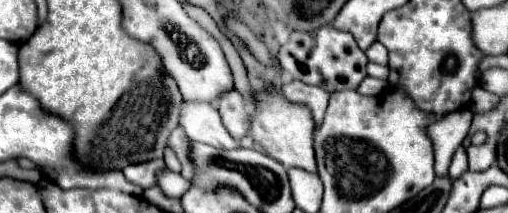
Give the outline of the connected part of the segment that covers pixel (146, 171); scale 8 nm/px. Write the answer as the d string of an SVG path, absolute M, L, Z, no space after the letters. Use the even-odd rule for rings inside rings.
M154 159L154 161L148 161L148 163L128 165L128 167L122 169L122 173L130 183L146 189L146 187L156 185L156 177L154 175L156 175L156 171L160 171L160 167L164 167L164 161L162 159Z

